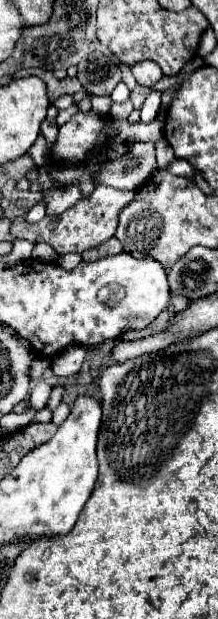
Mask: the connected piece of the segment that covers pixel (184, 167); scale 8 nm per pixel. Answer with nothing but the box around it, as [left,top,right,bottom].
[168,158,194,180]

